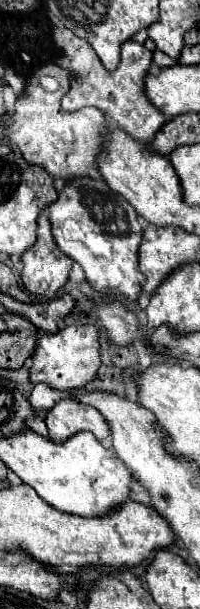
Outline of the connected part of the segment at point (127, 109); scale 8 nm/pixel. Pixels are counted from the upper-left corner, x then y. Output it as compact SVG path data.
M53 27L53 43L63 53L63 57L55 59L53 63L67 69L69 73L73 73L71 89L67 91L67 95L61 101L65 111L77 111L81 107L91 105L91 107L101 109L113 125L119 125L129 135L133 135L141 141L151 141L155 137L155 133L161 129L161 125L167 119L163 117L163 113L157 107L153 107L147 101L145 91L143 91L143 81L145 81L145 75L149 73L151 61L153 61L153 53L149 49L145 49L143 45L139 45L133 39L125 41L121 45L121 61L119 61L117 69L107 71L101 65L95 51L89 47L89 43L85 39L77 37L75 33L71 33L69 29Z

